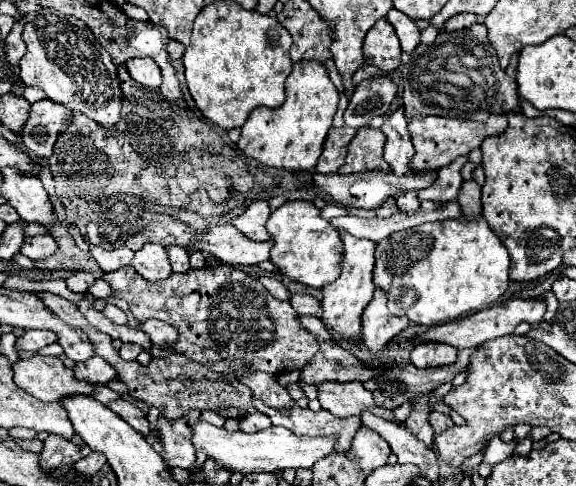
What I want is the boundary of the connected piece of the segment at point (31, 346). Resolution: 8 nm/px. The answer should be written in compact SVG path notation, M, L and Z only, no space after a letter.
M26 331L22 337L18 337L16 349L26 349L26 351L36 353L38 349L56 341L58 341L58 335L52 331Z

